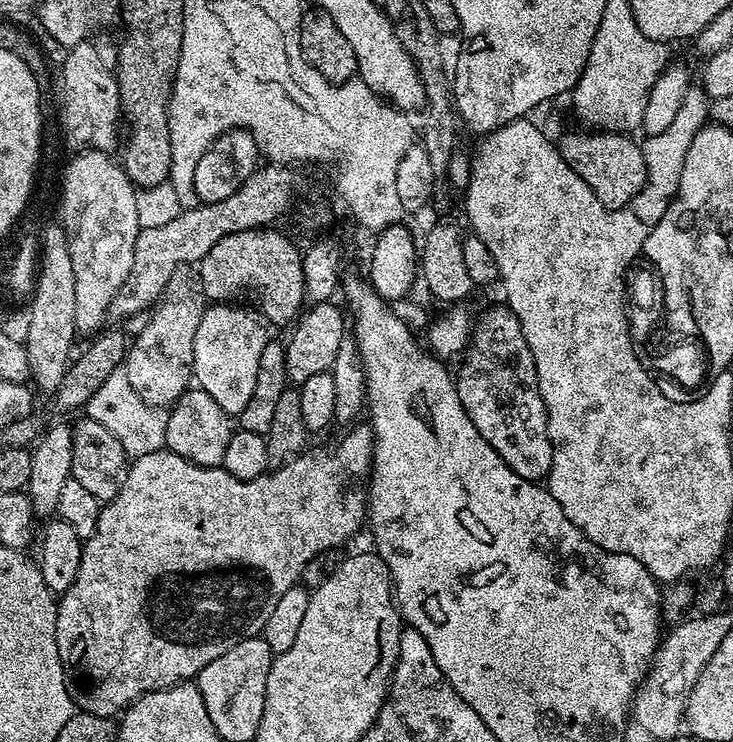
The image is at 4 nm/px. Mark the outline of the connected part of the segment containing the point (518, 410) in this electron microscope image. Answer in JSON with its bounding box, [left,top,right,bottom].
[455,306,552,482]

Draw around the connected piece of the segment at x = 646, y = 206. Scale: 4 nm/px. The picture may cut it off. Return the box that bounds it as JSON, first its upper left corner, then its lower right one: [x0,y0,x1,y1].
[630,87,710,227]

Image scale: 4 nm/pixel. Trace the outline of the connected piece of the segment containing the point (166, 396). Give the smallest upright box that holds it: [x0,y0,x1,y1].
[126,295,206,409]

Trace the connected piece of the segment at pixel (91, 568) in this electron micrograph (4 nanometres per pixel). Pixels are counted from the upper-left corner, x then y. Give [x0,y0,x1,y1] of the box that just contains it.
[56,422,374,718]

